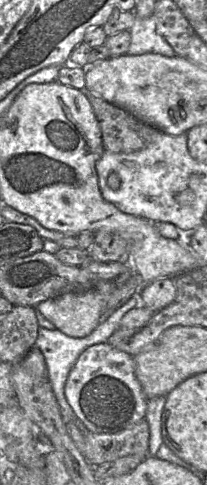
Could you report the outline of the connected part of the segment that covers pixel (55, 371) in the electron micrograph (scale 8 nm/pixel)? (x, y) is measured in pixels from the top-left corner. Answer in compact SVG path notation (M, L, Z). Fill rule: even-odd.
M132 296L125 304L116 309L106 320L103 320L91 334L83 338L69 337L58 329L48 330L39 326L35 347L37 347L44 356L48 371L48 380L51 384L56 401L61 408L61 415L68 416L70 419L76 419L72 408L65 398L64 390L68 375L79 356L87 348L93 345L106 343L110 336L119 328L119 323L122 317L131 309L138 307L138 305L139 296Z

